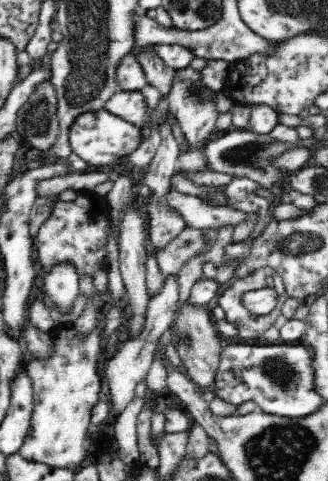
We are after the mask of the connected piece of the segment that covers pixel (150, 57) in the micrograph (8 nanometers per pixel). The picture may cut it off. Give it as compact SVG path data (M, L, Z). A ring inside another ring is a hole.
M138 45L132 55L143 67L146 79L152 85L155 85L162 94L168 93L172 87L172 73L175 70L171 68L161 55L155 50L155 45Z

